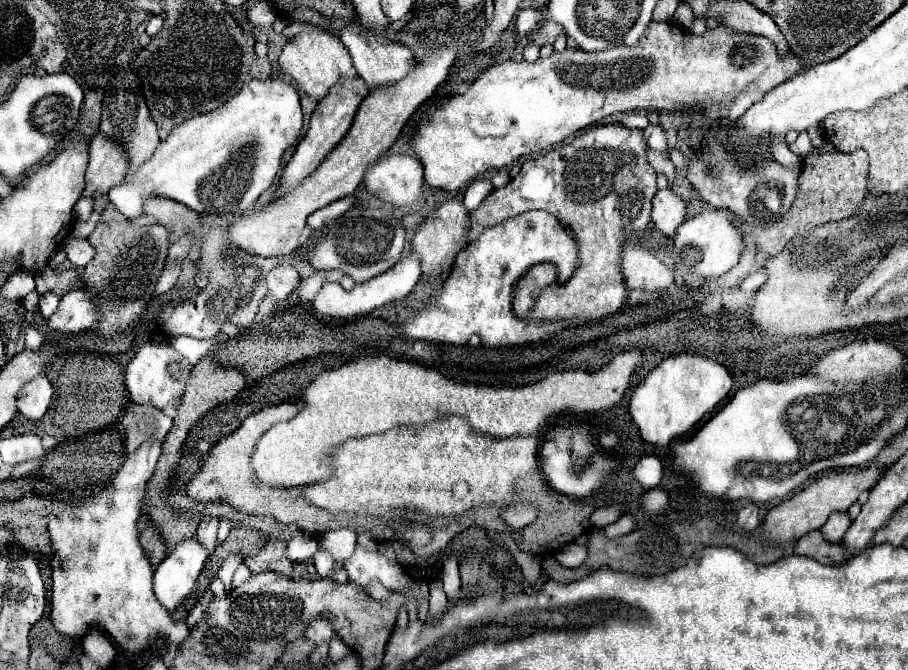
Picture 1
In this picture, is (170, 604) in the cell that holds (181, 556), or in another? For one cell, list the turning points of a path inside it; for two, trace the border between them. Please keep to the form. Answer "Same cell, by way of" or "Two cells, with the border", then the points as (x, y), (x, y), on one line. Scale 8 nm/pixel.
Same cell, by way of (187, 564)

